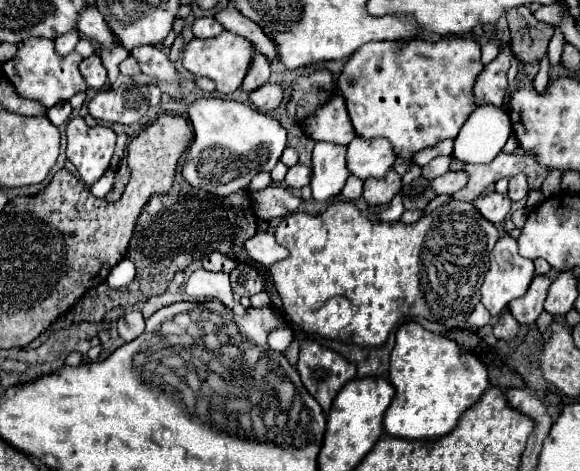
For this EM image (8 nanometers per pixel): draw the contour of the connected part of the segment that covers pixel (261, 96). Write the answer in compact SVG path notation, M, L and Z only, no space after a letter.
M266 83L264 87L250 93L250 101L264 113L276 109L282 103L282 99L284 99L284 87L280 83Z

